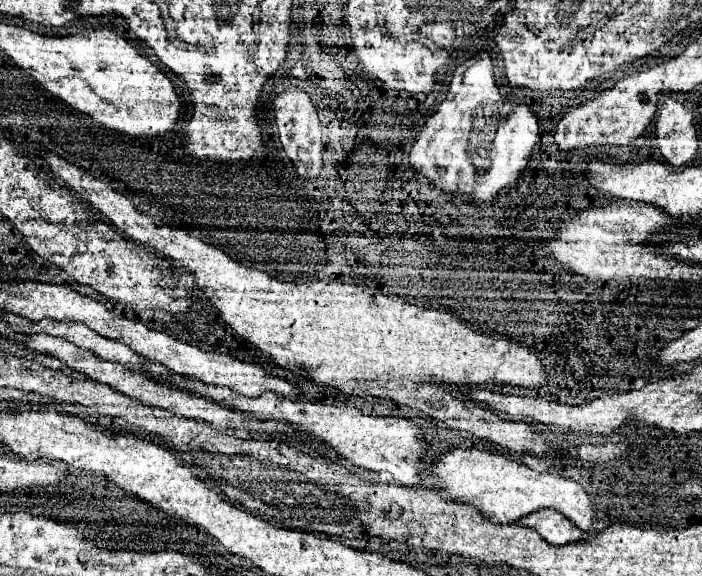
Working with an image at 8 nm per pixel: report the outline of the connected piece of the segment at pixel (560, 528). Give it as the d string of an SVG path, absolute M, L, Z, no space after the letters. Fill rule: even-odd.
M551 508L533 512L533 514L517 520L517 524L525 524L529 528L535 528L541 534L541 538L553 546L571 544L583 536L583 532L575 524L571 524L563 514L559 514Z

